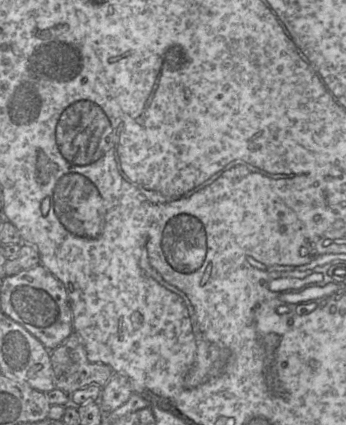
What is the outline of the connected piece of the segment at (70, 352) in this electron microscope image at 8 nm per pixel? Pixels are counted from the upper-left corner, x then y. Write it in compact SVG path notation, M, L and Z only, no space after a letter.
M74 331L52 350L50 362L55 388L69 396L88 385L104 387L114 374L110 366L88 360L83 342Z

